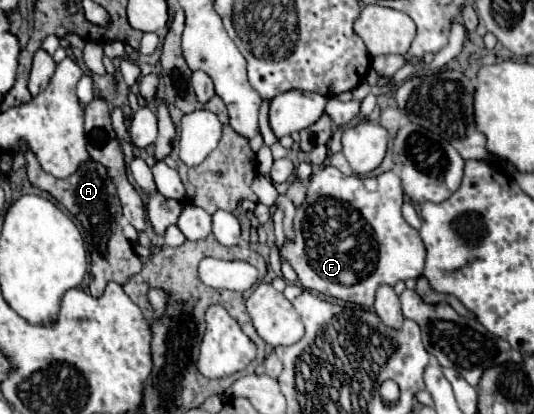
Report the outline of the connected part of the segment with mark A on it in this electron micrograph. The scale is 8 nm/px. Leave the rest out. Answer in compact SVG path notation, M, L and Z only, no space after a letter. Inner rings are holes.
M32 151L26 153L26 169L28 169L28 179L34 187L48 191L56 201L60 201L68 211L76 209L74 215L80 221L80 225L86 231L86 243L88 243L88 251L90 251L90 293L94 297L98 297L106 283L116 281L120 285L124 285L132 275L136 275L142 269L142 261L140 257L134 253L132 243L124 237L120 223L116 221L116 213L118 213L118 193L116 187L106 171L106 167L102 167L96 161L90 161L86 165L82 165L72 177L56 181L50 179L50 173L42 171L36 155Z

